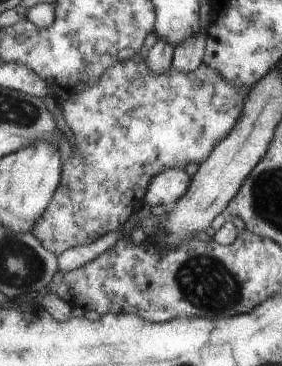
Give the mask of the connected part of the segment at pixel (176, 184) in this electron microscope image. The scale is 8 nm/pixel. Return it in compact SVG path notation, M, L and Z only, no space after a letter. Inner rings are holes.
M170 168L156 174L145 195L146 204L165 205L168 208L176 205L177 201L188 191L193 178L184 168Z

